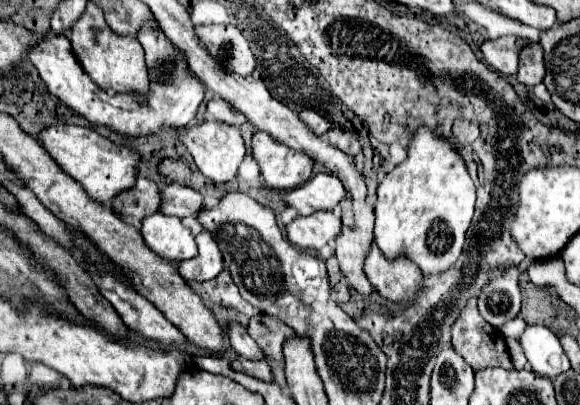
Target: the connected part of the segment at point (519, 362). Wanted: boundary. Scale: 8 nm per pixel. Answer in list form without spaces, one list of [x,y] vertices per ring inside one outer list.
[[[511,340],[511,342],[507,342],[507,346],[509,346],[509,352],[511,352],[511,360],[513,360],[515,368],[525,368],[527,360],[525,360],[525,354],[523,354],[523,350],[521,350],[519,342]]]

